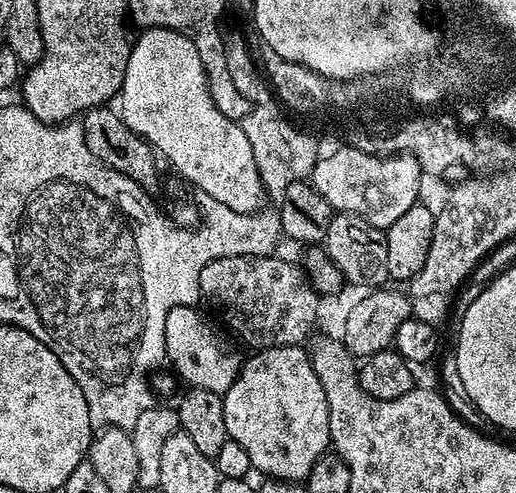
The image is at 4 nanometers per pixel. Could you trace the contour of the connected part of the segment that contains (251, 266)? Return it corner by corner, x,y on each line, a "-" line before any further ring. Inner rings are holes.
278,254
216,258
212,262
208,262
208,266
204,266
204,270
200,270
200,290
202,291
201,299
207,300
214,307
215,314
213,313
213,315
219,321
226,320
225,327
231,333
238,332
237,339
243,345
246,343
250,350
294,346
294,336
298,336
298,332
302,332
302,324
308,324
313,329
319,323
318,299
320,299
320,293
311,284
305,267
298,265
297,268
292,261
281,260

